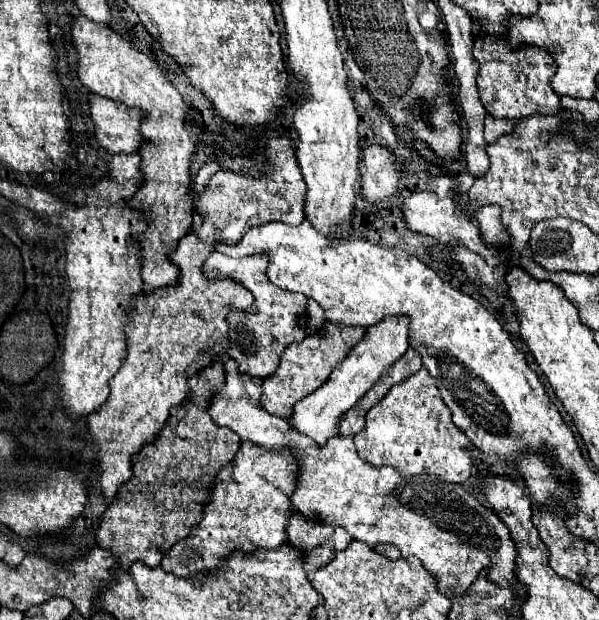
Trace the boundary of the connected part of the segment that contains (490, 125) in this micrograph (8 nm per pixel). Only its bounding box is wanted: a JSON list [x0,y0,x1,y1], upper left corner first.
[485,114,517,144]

